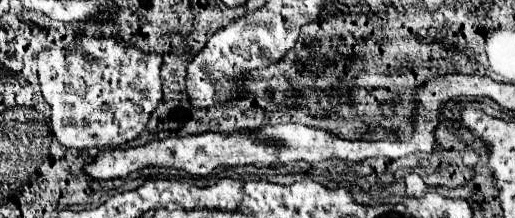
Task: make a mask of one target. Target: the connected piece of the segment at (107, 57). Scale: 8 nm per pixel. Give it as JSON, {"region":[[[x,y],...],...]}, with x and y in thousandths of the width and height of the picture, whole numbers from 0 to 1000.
{"region":[[[204,170],[204,179],[146,179],[146,225],[99,216],[87,225],[72,261],[80,427],[87,463],[99,482],[99,583],[103,619],[122,674],[142,683],[204,683],[204,674],[235,674],[258,638],[266,638],[285,564],[305,472],[313,463],[313,252],[289,252],[274,225],[247,206],[239,179]]]}

